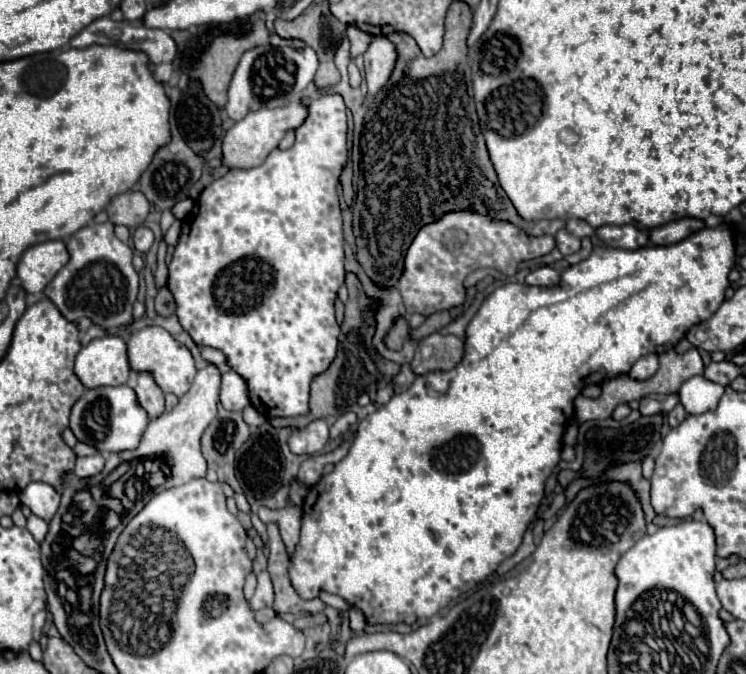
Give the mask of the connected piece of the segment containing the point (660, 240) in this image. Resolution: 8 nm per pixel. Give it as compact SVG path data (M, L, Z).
M683 218L683 220L675 220L675 222L669 222L669 224L663 224L661 228L653 228L649 238L657 246L669 246L669 244L681 242L683 238L687 238L695 230L697 230L695 218Z

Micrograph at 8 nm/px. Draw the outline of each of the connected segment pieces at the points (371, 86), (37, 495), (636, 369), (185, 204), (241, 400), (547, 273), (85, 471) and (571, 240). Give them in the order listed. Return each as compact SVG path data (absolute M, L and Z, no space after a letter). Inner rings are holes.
M385 36L373 38L365 52L365 74L367 74L367 98L373 98L391 76L391 70L397 62L395 44L391 44Z
M29 482L21 492L19 498L25 506L29 506L29 510L43 518L43 520L51 520L59 508L59 492L47 484L47 482Z
M647 354L643 358L639 358L639 362L635 362L635 366L631 368L629 376L635 380L647 380L651 378L659 368L659 358L657 354Z
M185 198L185 200L181 200L181 202L178 202L173 206L172 213L177 219L183 220L185 219L185 216L189 214L191 206L193 206L193 200L191 200L191 198Z
M237 372L223 374L221 382L221 404L225 410L243 410L249 404L245 380Z
M541 266L533 272L529 272L525 276L525 282L533 284L533 286L555 286L559 282L559 272L553 270L551 266Z
M93 454L93 456L81 456L77 458L77 464L73 468L75 476L77 478L89 478L89 476L95 476L103 470L105 466L105 458L101 454Z
M559 230L559 232L555 234L555 240L557 240L557 248L559 248L559 252L561 252L563 256L573 254L573 252L577 252L577 250L581 248L581 240L579 240L575 234L567 232L567 230Z

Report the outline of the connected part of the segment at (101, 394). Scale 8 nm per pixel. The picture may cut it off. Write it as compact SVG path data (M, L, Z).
M123 384L123 386L99 386L85 390L83 396L71 408L69 428L73 430L77 440L95 446L99 452L103 450L121 452L121 450L133 450L139 444L147 424L149 416L139 406L135 390Z

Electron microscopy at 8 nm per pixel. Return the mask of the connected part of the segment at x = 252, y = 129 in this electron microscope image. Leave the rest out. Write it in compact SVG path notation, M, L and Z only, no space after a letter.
M293 100L275 110L253 110L243 120L239 120L233 128L227 130L223 138L223 164L229 168L253 168L259 166L273 148L277 148L279 140L289 132L297 130L307 118L307 104L303 100Z

